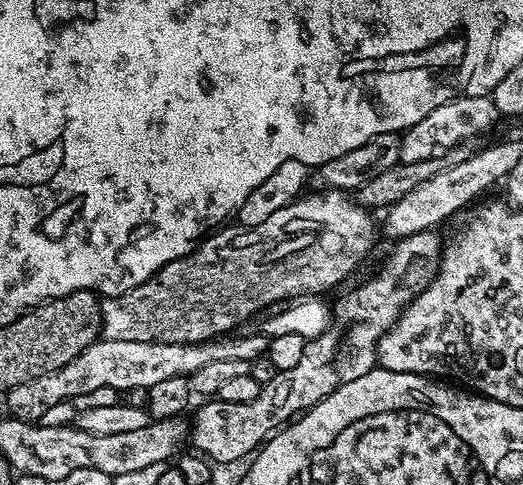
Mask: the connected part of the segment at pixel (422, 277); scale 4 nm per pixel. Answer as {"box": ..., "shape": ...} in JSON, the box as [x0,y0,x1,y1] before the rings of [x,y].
{"box":[190,230,442,464],"shape":[[[439,230],[414,233],[405,239],[395,240],[392,256],[388,264],[377,273],[373,279],[365,281],[361,287],[356,287],[340,303],[340,308],[335,308],[331,326],[317,339],[309,339],[304,344],[302,358],[294,369],[276,371],[269,383],[265,382],[260,388],[258,397],[249,403],[235,403],[234,401],[222,401],[219,397],[211,401],[204,401],[196,411],[196,416],[190,419],[190,443],[199,454],[207,457],[213,464],[236,463],[239,459],[247,460],[275,432],[285,426],[289,421],[295,420],[301,413],[310,410],[318,401],[330,397],[334,389],[346,385],[346,381],[354,381],[362,377],[362,373],[370,373],[377,366],[376,344],[379,343],[386,332],[394,326],[396,318],[401,311],[421,295],[432,284],[436,272],[440,270],[442,258],[442,239],[440,243]]]}

